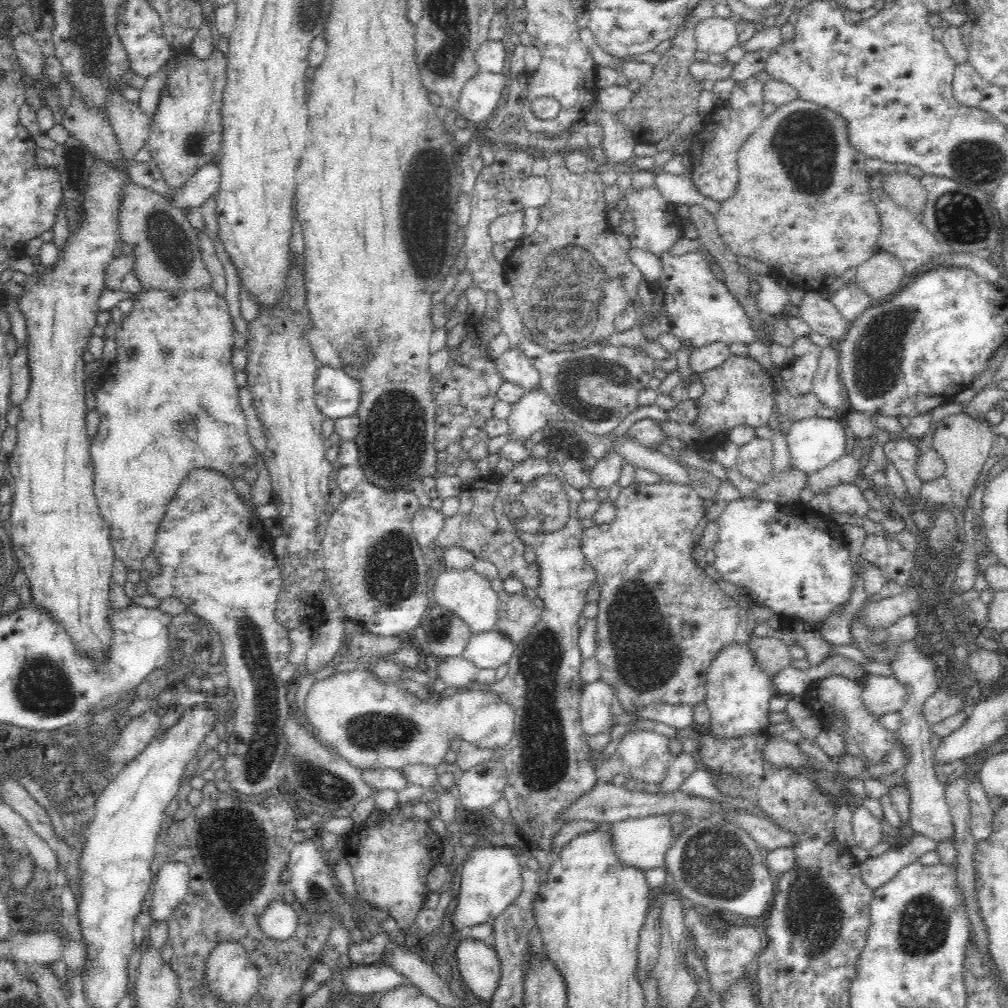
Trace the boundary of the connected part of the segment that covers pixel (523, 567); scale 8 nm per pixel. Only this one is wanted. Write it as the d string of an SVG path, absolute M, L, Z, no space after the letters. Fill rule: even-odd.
M484 477L468 482L460 491L460 504L457 511L445 517L443 527L435 536L434 544L437 548L462 546L474 552L476 557L484 557L496 564L499 578L504 581L516 578L526 585L526 588L538 588L541 583L541 572L538 561L526 562L524 558L524 542L518 536L509 535L508 531L500 526L495 517L493 506L499 491L499 483L486 481Z

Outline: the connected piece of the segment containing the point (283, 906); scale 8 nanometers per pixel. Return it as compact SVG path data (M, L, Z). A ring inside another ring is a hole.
M274 900L258 914L258 927L266 936L285 941L295 933L299 918L298 911L292 905Z

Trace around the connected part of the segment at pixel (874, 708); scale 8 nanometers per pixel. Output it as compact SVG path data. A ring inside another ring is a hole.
M868 673L862 679L862 700L874 716L899 711L906 702L906 689L896 676Z

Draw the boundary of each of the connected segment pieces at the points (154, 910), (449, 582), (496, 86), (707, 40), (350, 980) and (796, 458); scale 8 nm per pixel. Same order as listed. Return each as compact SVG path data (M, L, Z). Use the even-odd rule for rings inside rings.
M167 862L162 866L152 884L154 892L149 915L153 924L168 923L172 910L186 894L188 879L189 866L185 862Z
M444 566L441 571L436 578L436 582L433 582L430 587L435 602L454 611L454 613L458 613L458 616L462 617L464 621L468 621L470 627L472 627L472 632L494 629L499 596L496 590L492 588L491 580L485 578L483 574L479 574L474 567L450 568Z
M476 71L461 88L456 110L470 125L485 121L494 112L504 91L504 74Z
M715 14L707 16L694 27L697 50L722 55L737 44L736 22Z
M352 963L349 968L342 970L342 985L352 994L362 997L376 998L380 992L394 988L396 985L410 984L389 966Z
M841 416L803 419L792 422L792 426L788 430L789 455L791 456L792 465L804 472L813 473L838 460L845 453L844 450L847 445L846 427Z

